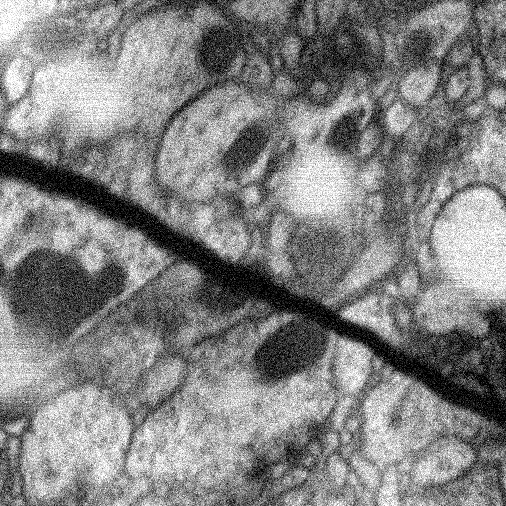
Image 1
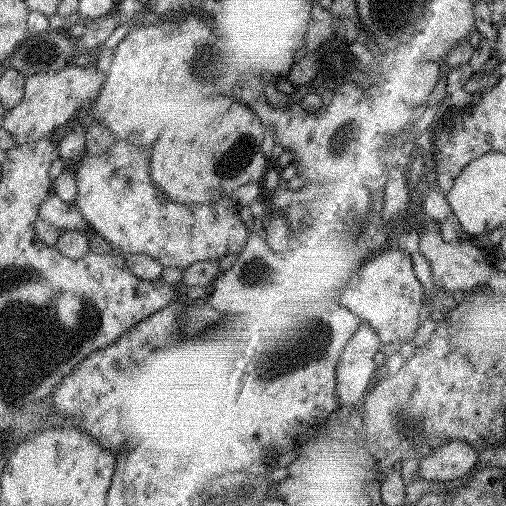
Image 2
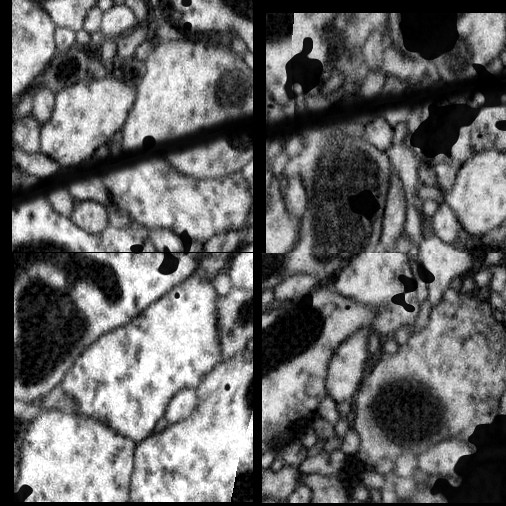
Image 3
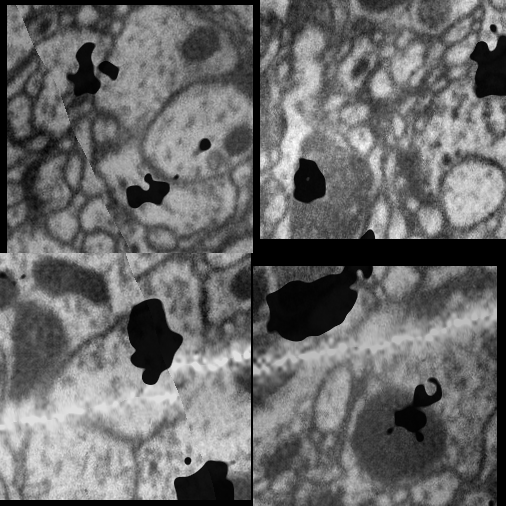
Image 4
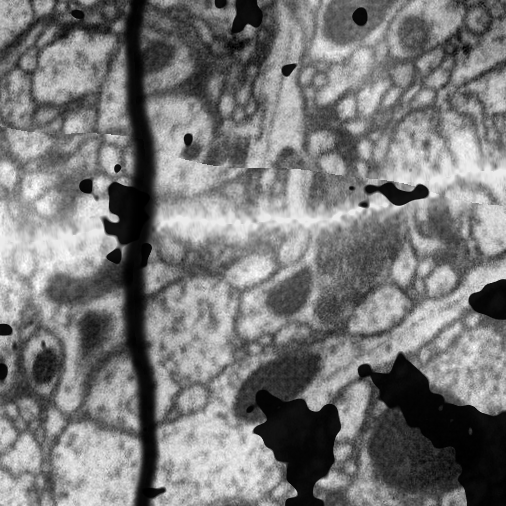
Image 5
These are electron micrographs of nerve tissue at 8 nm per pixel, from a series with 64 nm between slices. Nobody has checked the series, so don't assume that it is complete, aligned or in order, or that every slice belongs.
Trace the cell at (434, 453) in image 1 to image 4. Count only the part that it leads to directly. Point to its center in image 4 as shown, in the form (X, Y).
(438, 492)

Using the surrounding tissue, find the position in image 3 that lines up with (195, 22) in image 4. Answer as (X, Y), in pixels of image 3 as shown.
(220, 69)

